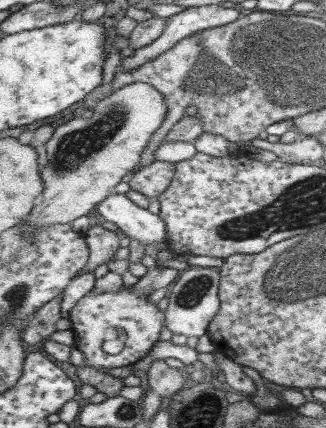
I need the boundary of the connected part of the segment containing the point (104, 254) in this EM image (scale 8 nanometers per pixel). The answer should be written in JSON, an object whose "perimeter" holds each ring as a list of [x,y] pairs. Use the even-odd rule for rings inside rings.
{"perimeter":[[[94,226],[85,232],[84,236],[90,250],[88,264],[84,268],[85,273],[92,273],[99,264],[108,263],[115,258],[114,254],[120,246],[115,232],[110,232],[102,226]]]}

